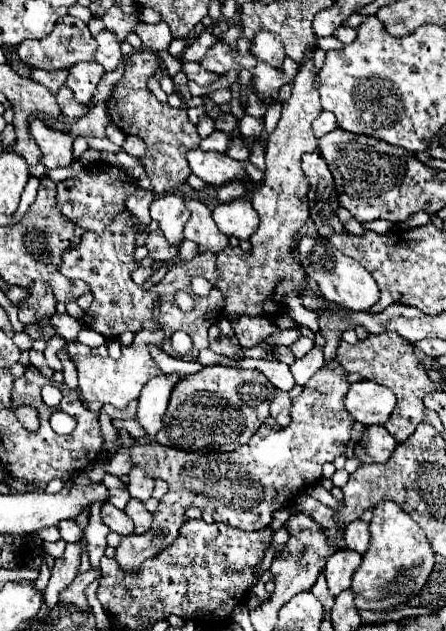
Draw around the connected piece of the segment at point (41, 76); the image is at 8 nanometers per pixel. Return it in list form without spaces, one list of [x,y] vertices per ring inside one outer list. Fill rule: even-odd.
[[[32,69],[32,75],[30,75],[30,79],[38,81],[44,87],[48,87],[52,95],[58,93],[58,89],[64,85],[66,77],[68,77],[68,69],[60,69],[60,71],[40,71],[40,69]]]

